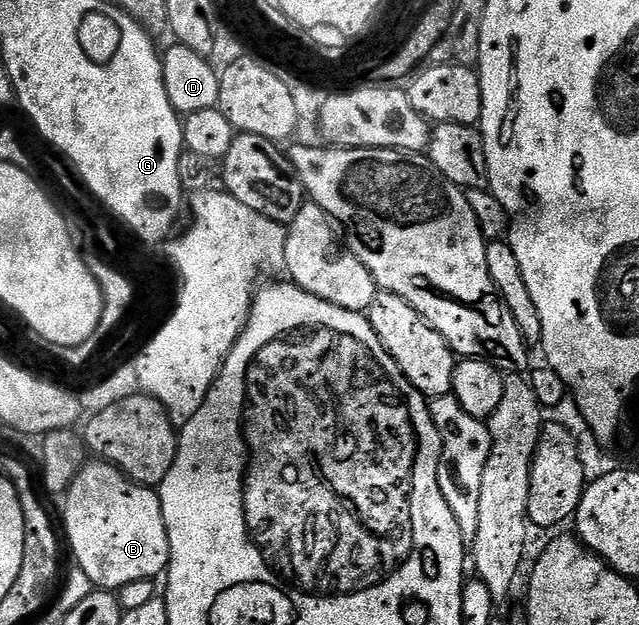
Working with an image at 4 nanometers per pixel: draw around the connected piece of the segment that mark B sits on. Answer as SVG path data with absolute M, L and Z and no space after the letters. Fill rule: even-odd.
M92 463L96 464L84 464L64 500L68 501L62 532L67 546L72 547L75 567L86 574L89 585L100 590L119 590L130 582L163 577L168 571L170 542L159 495L129 480L113 464Z

